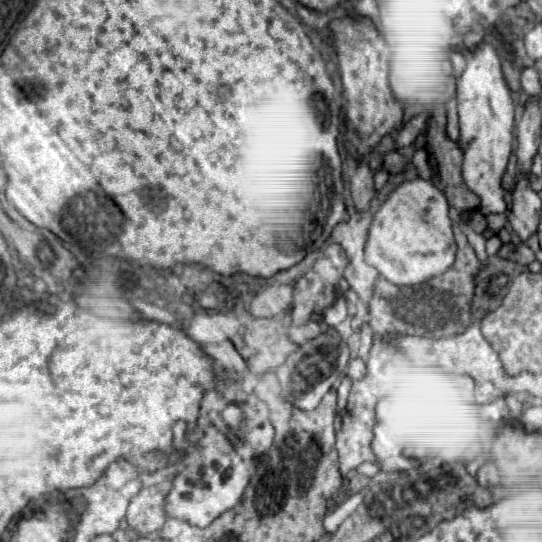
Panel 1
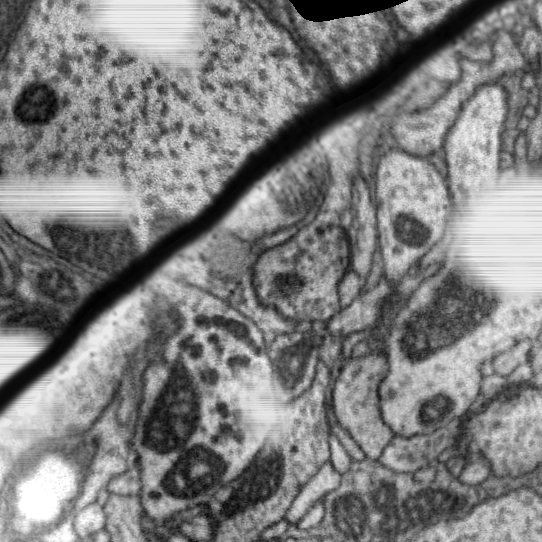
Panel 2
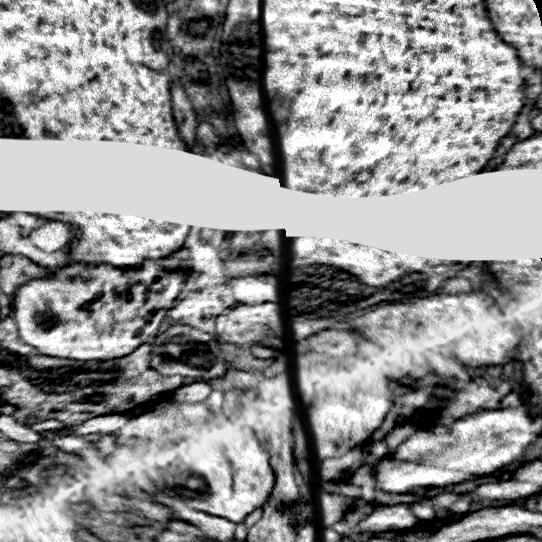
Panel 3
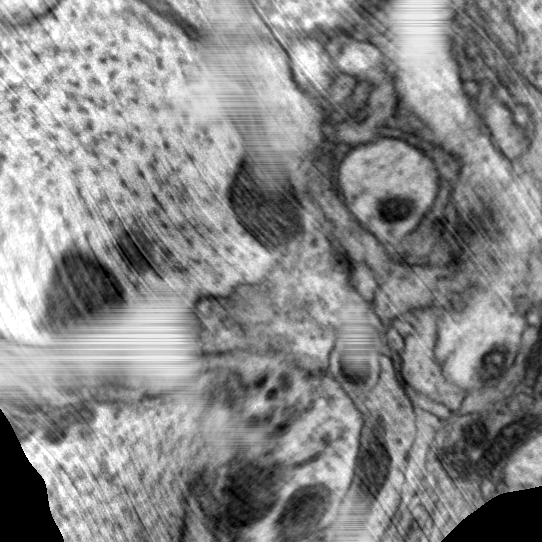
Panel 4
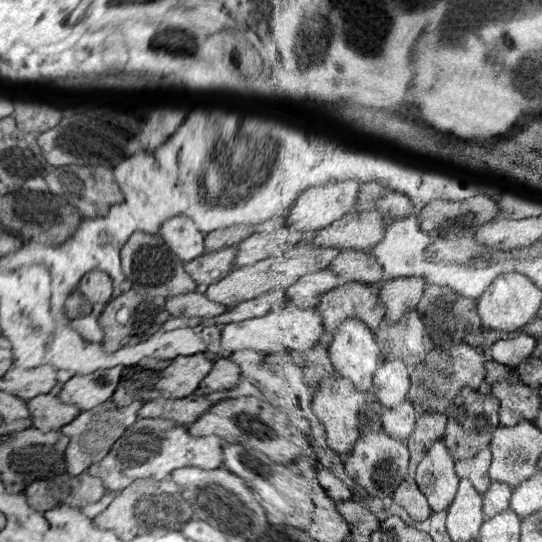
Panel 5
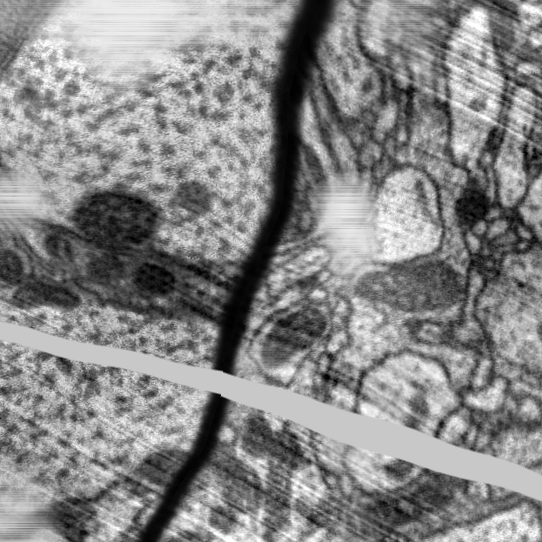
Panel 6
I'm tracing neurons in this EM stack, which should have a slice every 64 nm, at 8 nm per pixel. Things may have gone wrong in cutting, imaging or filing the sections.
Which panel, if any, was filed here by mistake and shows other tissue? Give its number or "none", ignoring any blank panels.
5

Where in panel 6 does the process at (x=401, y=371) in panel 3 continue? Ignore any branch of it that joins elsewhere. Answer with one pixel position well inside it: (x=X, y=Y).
(x=374, y=153)

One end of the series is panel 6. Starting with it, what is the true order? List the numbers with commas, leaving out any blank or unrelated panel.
6, 1, 3, 4, 2

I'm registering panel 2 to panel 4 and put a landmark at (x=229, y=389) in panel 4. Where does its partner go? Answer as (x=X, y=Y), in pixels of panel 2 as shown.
(x=180, y=313)

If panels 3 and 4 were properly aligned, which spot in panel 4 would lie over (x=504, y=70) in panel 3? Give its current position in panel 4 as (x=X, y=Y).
(x=81, y=8)

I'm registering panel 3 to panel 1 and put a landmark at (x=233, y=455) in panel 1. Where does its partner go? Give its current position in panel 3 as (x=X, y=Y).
(x=98, y=329)

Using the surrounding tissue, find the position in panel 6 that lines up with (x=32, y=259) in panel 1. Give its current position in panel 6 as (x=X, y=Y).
(x=46, y=254)

